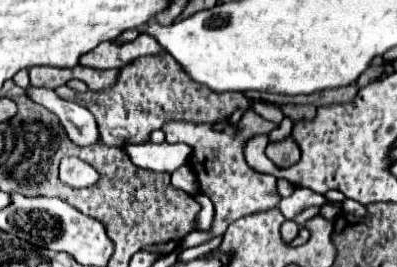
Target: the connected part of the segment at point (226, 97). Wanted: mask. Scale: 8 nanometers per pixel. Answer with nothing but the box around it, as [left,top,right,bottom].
[55,54,251,148]

